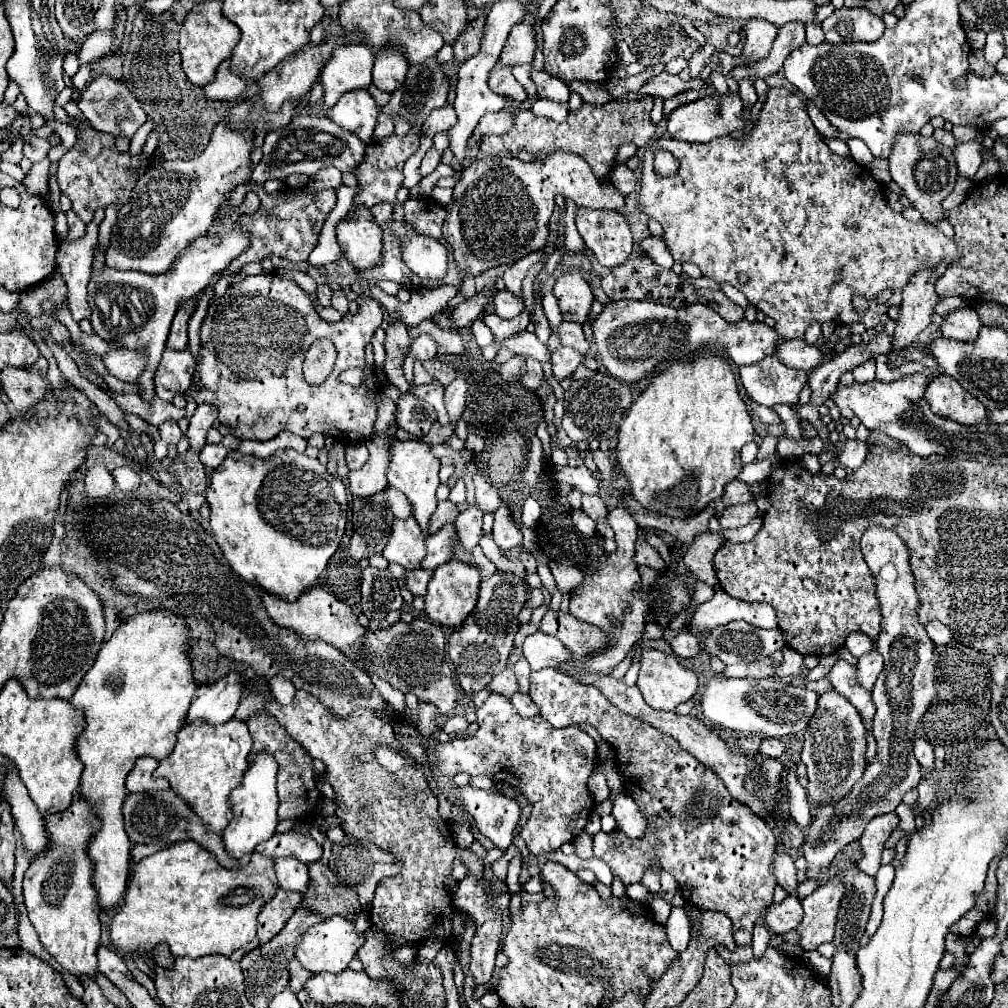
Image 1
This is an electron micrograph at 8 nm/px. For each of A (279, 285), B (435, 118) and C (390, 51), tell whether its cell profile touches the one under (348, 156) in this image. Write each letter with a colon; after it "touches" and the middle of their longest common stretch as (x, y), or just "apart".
A: apart
B: apart
C: apart

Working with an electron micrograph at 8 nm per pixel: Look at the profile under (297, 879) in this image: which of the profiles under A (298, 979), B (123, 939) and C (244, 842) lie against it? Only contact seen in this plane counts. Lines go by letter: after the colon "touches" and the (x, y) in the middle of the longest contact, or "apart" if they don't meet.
A: apart
B: touches (276, 874)
C: apart

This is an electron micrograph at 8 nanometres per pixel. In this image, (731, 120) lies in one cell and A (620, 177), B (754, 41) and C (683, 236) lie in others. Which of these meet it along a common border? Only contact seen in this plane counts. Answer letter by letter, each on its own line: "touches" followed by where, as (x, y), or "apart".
A: apart
B: apart
C: touches (699, 142)

